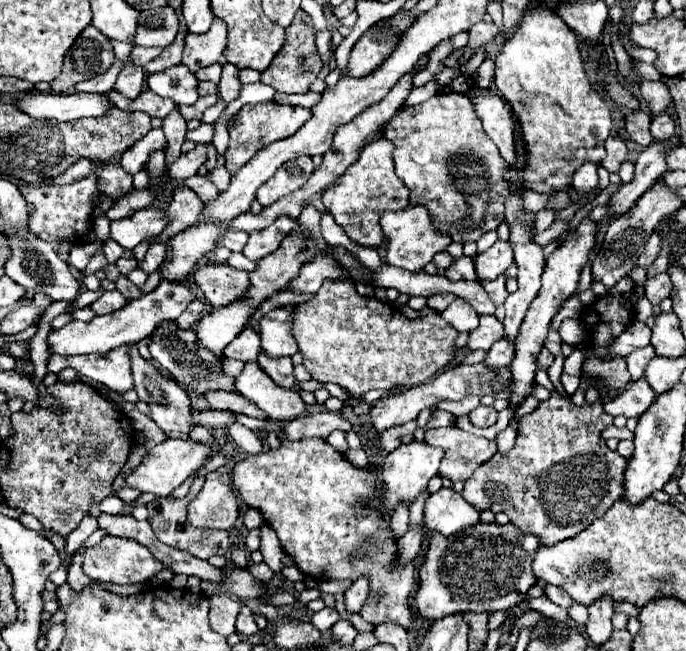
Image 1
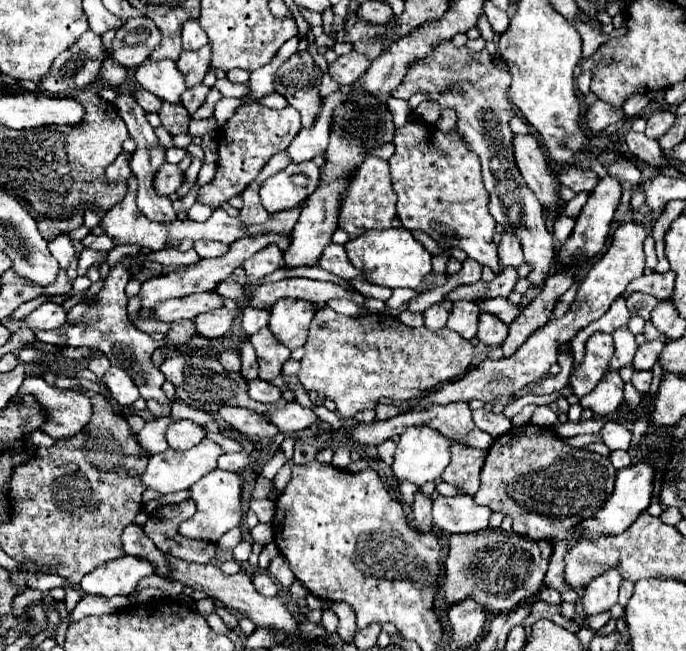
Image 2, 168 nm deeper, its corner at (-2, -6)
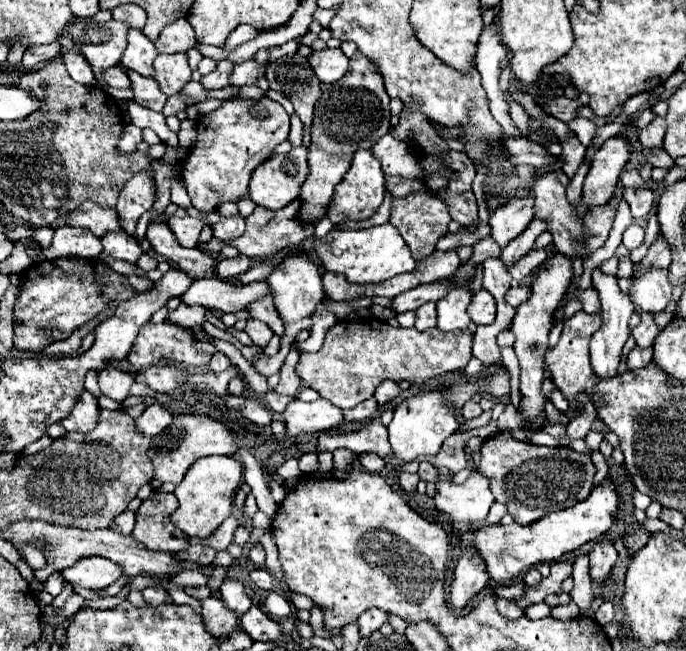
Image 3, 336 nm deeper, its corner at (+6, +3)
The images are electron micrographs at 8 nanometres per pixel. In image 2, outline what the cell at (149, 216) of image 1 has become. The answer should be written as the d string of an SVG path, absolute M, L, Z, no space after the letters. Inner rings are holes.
M88 234L88 236L82 240L82 244L88 246L88 248L94 248L94 250L112 250L112 248L114 248L114 240L112 240L108 234L102 234L102 236Z

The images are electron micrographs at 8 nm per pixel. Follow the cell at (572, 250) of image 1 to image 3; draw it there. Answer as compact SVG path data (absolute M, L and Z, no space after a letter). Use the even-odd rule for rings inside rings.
M614 135L600 145L592 157L592 165L584 181L582 201L586 205L604 205L610 201L630 153L632 147L624 135Z

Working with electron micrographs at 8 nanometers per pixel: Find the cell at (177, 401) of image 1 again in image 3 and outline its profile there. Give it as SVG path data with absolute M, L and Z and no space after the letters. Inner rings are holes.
M122 229L102 235L100 241L102 241L106 253L112 255L114 259L138 259L144 253L142 247L138 245L138 241Z

